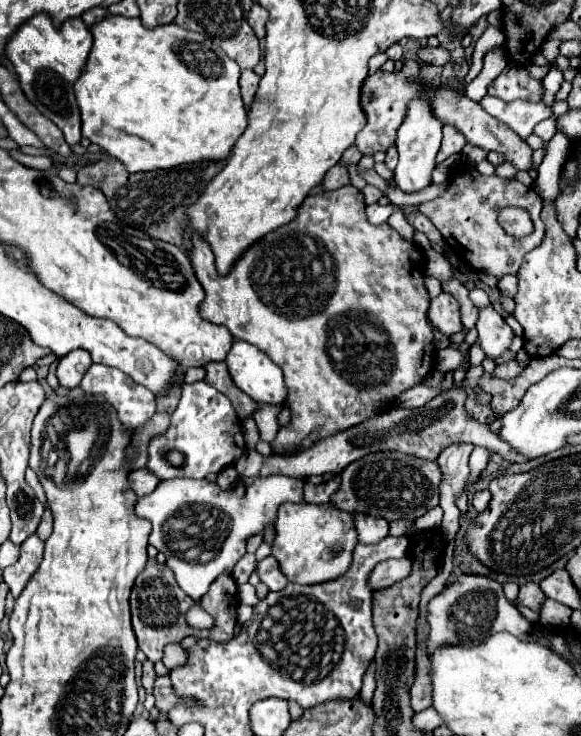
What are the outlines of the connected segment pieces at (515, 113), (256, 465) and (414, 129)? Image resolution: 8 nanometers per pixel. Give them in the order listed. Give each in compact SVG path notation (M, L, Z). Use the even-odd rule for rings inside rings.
M485 95L481 99L481 107L497 117L501 123L505 123L509 129L513 129L523 141L533 133L535 125L541 119L551 117L551 107L547 107L545 103L521 103L521 101L513 101L513 103L505 103L499 97L491 97Z
M453 385L451 389L433 397L423 407L417 407L417 409L391 407L383 413L377 413L377 415L365 419L363 423L359 423L355 427L349 427L335 435L329 435L329 437L317 441L313 447L299 451L295 455L275 455L273 453L273 455L263 457L255 449L249 449L235 463L235 469L241 477L267 477L267 475L279 473L279 475L305 479L311 475L341 473L349 463L353 463L355 459L361 459L363 455L373 453L373 451L401 451L401 453L407 453L407 455L413 455L419 459L433 461L445 447L453 445L453 443L481 445L485 449L497 451L507 461L515 461L515 463L525 461L525 459L521 459L521 455L509 455L509 447L505 447L505 443L501 443L501 439L497 439L497 435L491 433L487 429L487 425L473 419L467 413L465 403L467 403L467 391L463 389L463 385Z
M425 89L417 99L409 103L407 117L403 125L397 131L397 151L399 151L399 165L395 167L395 181L397 187L405 193L415 193L431 185L431 175L437 167L435 157L441 147L441 137L443 137L443 125L435 119L431 113L431 91Z

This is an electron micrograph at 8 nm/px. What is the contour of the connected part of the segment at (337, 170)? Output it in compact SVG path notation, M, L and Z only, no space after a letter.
M335 165L333 169L327 171L327 175L325 175L321 187L323 187L323 191L333 191L333 189L341 187L341 183L349 183L349 173L347 173L345 167Z

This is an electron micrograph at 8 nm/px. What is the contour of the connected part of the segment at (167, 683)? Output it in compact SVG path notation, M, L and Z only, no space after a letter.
M161 675L161 677L157 677L153 695L155 695L155 707L157 707L163 715L167 715L171 707L183 703L183 697L179 697L179 695L175 693L169 675Z

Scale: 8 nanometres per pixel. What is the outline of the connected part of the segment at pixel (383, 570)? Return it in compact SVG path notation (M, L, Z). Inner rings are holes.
M409 557L381 561L381 563L377 563L375 569L371 571L369 587L371 587L373 591L385 589L385 587L397 583L399 579L405 579L405 575L409 575L409 567L411 567L411 559L409 559Z

